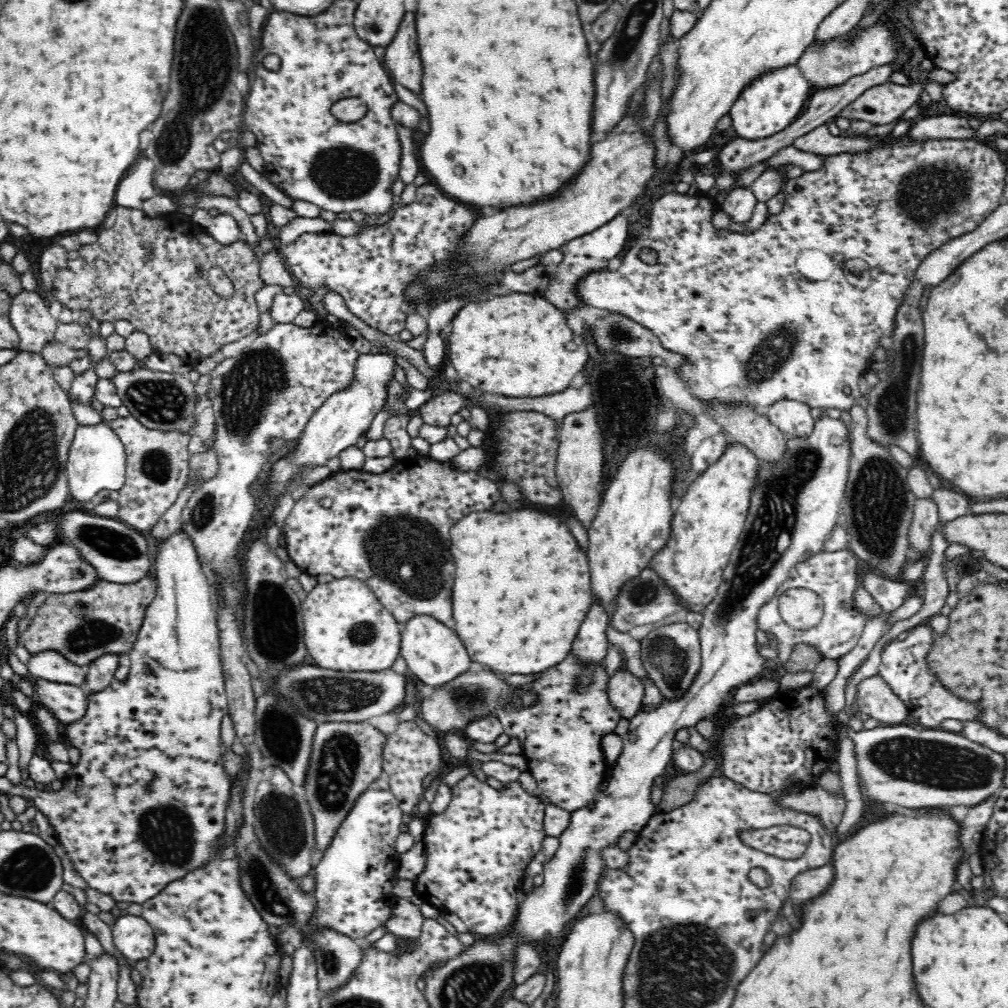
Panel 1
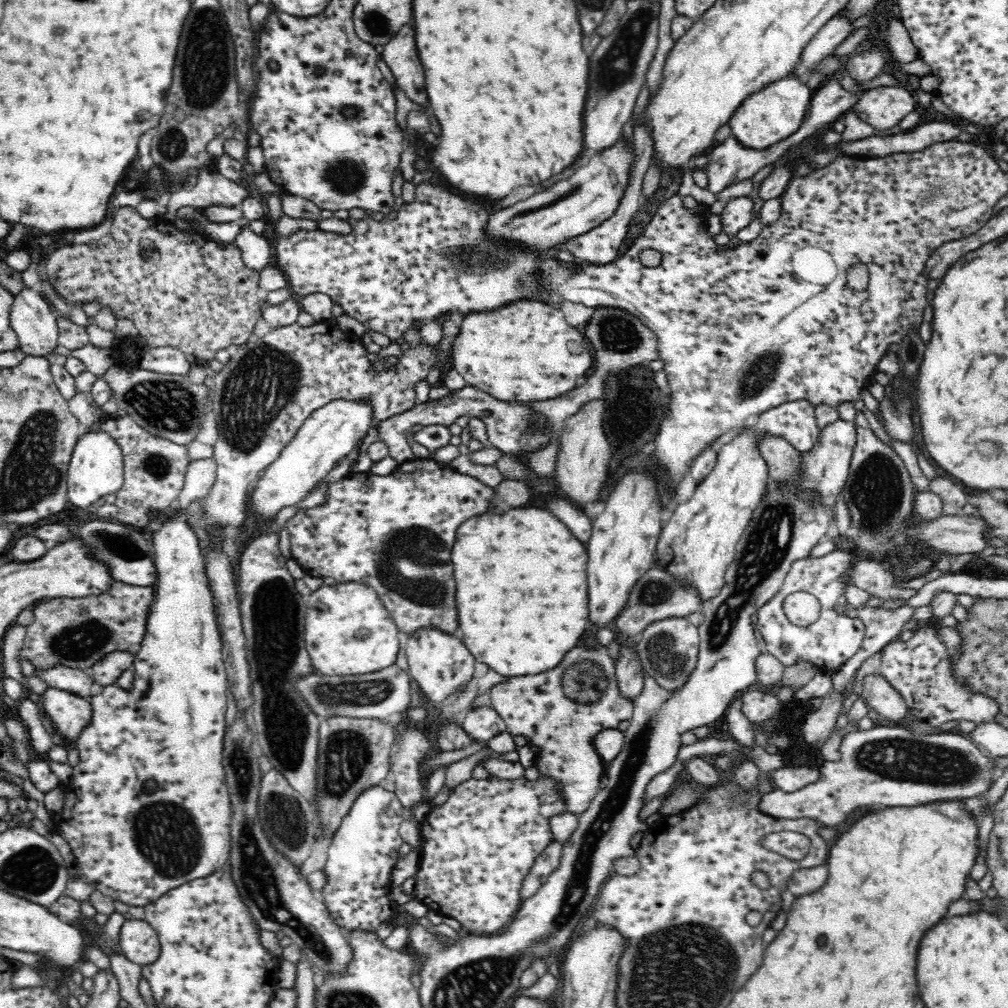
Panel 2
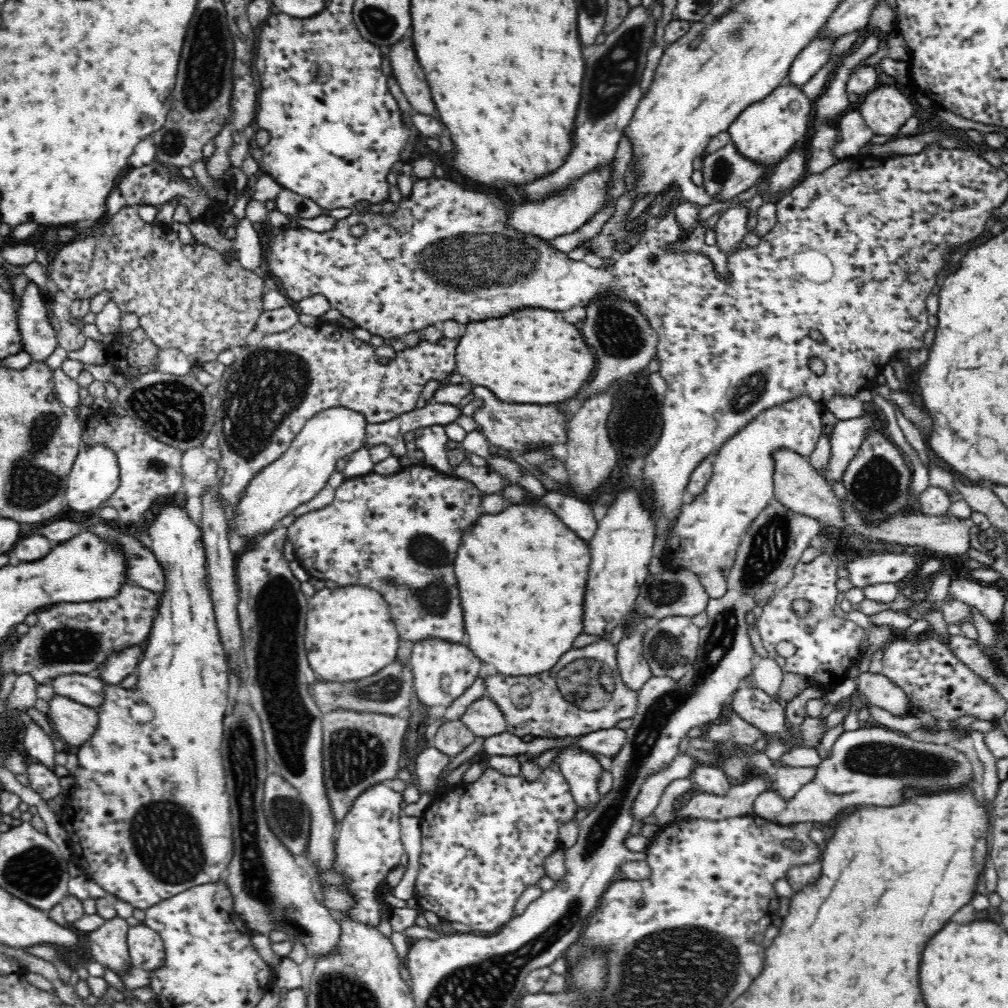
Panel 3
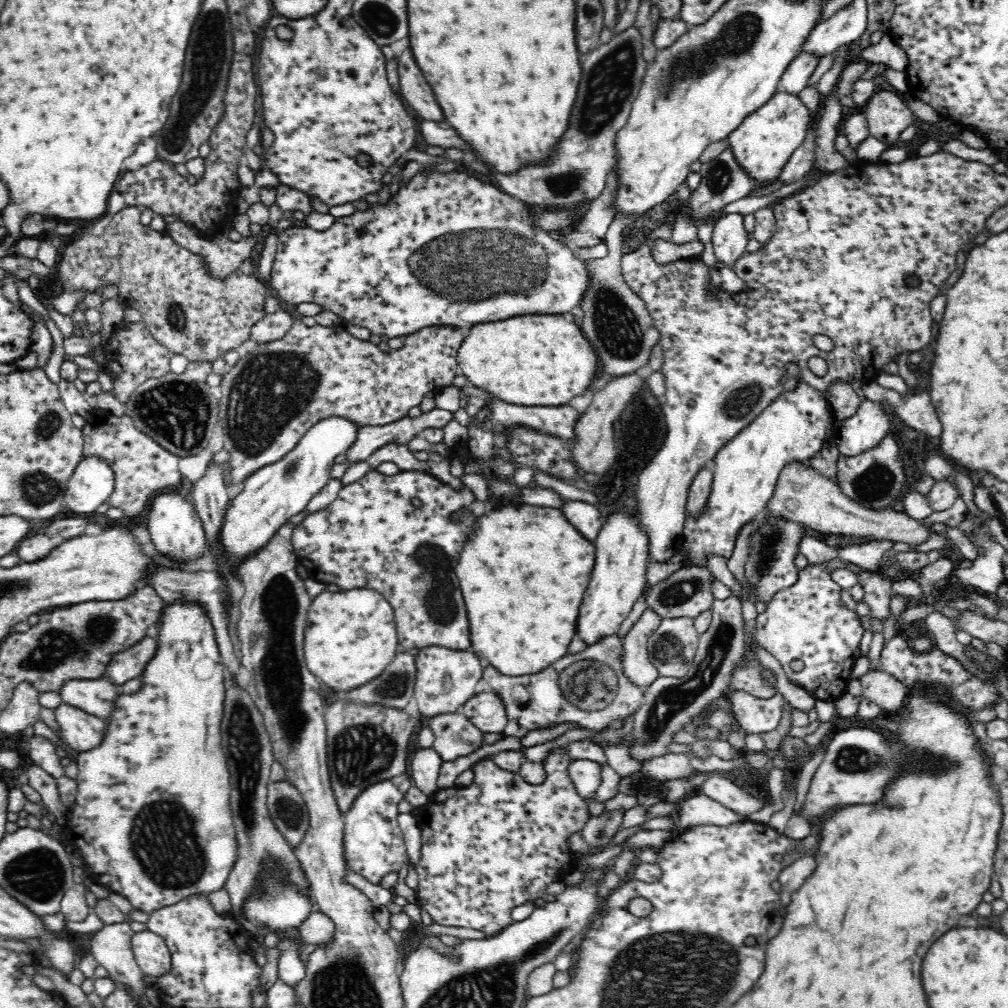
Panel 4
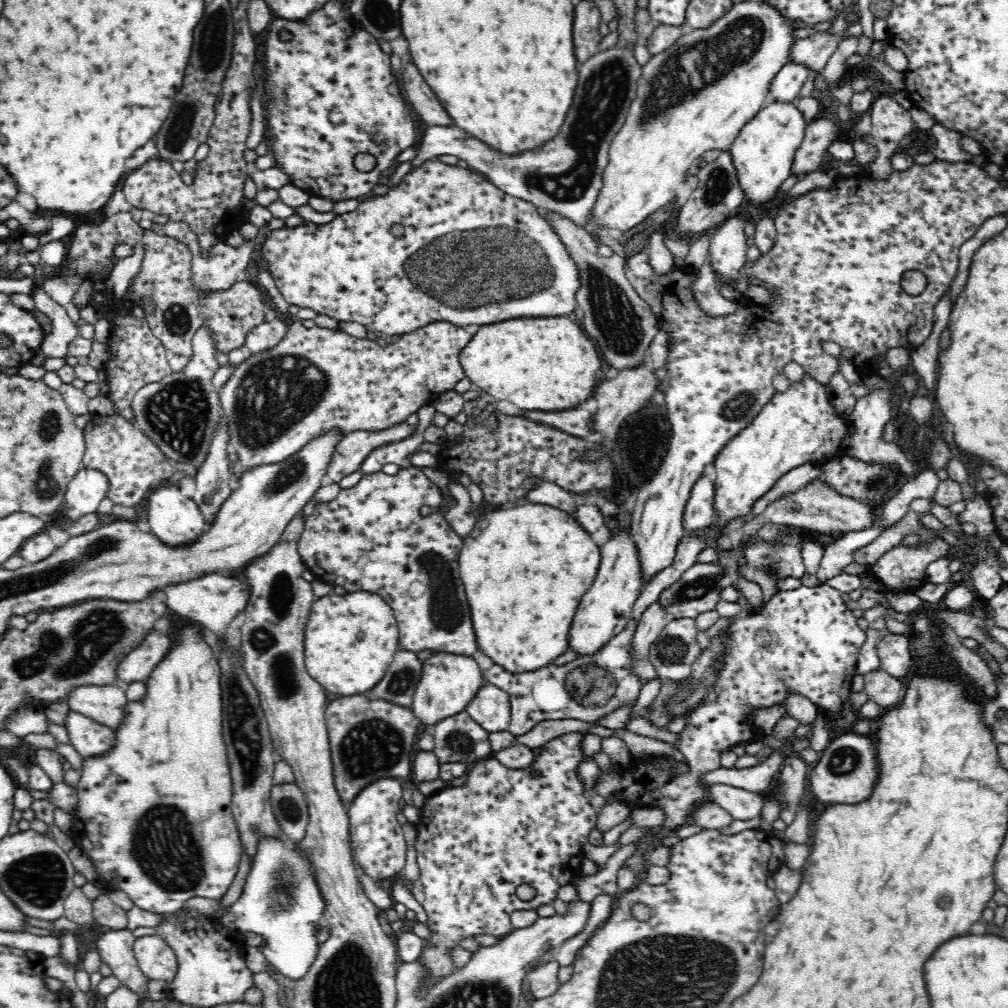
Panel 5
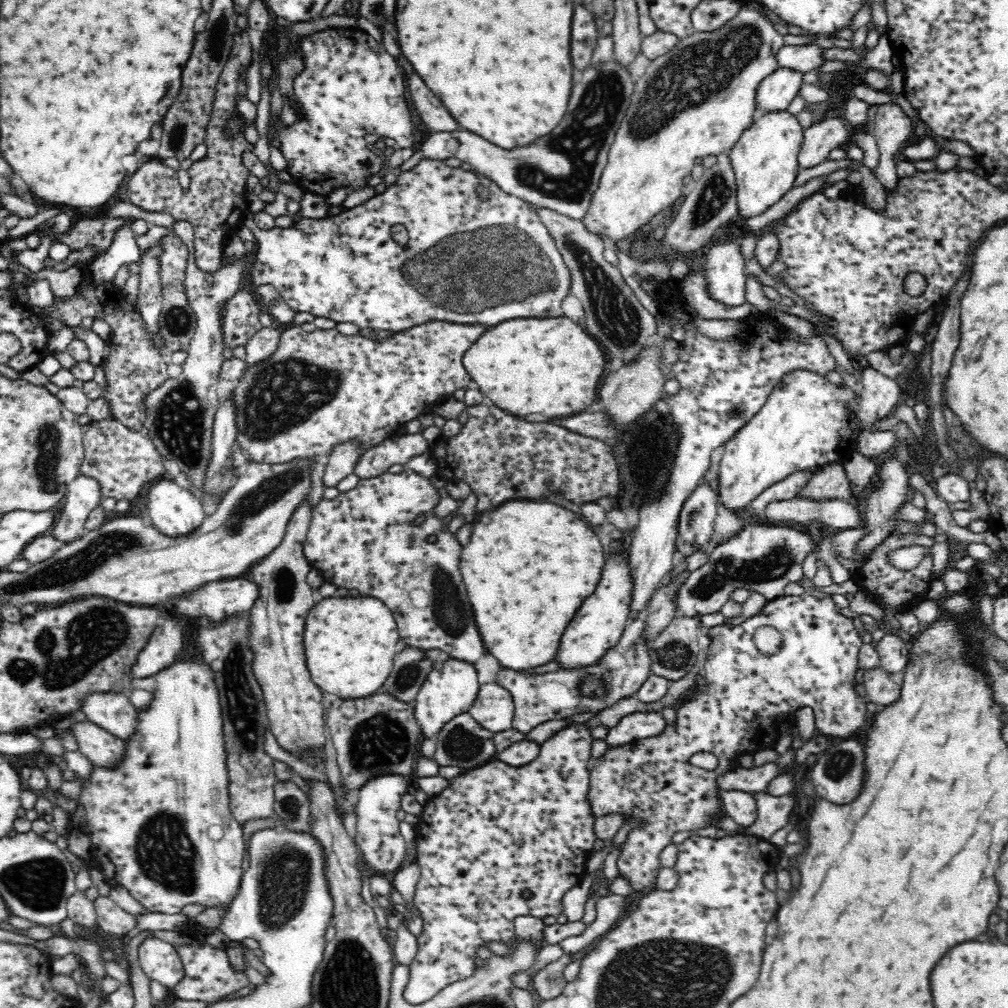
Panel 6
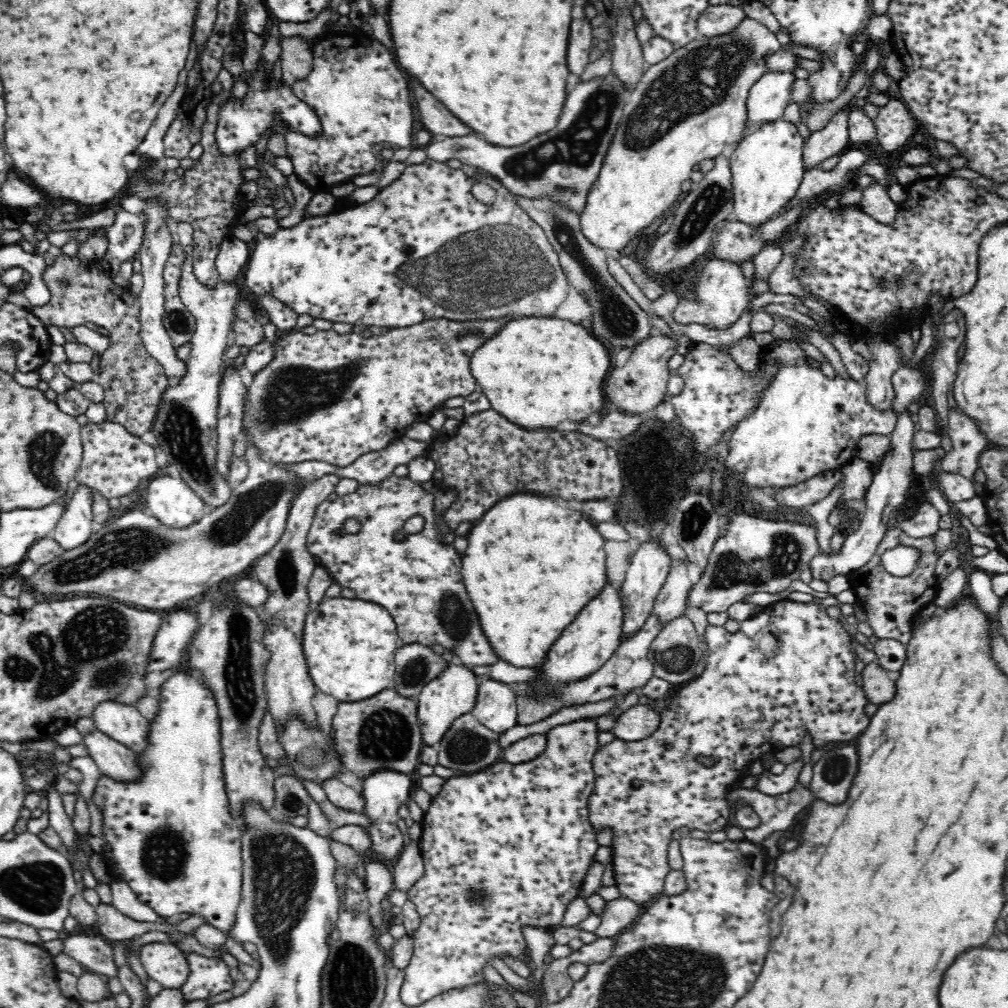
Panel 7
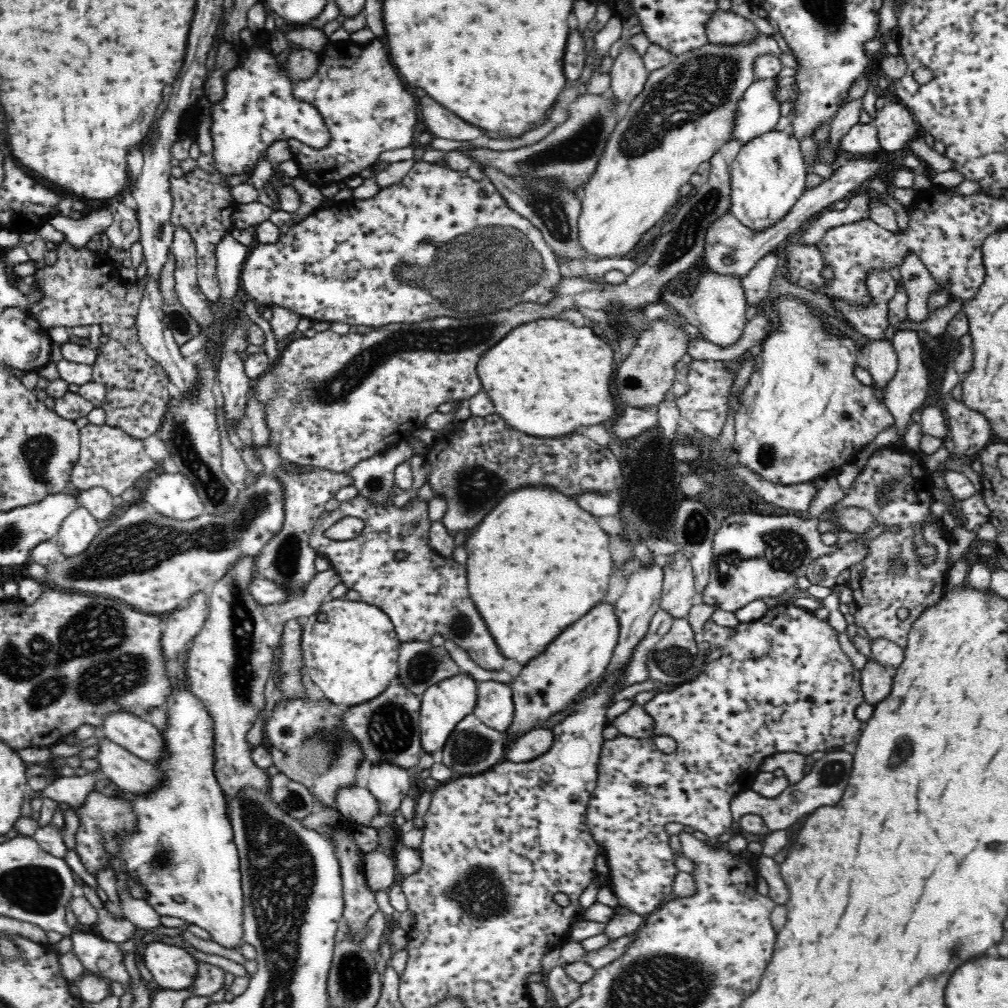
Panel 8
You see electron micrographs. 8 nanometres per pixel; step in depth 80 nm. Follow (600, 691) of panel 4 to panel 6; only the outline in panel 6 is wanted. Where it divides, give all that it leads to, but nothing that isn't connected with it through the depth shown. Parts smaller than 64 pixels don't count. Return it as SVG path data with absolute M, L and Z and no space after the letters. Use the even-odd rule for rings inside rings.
M646 618L628 620L620 640L605 657L593 667L562 669L554 672L529 676L512 669L502 669L497 674L497 683L511 692L515 704L513 728L530 732L538 724L548 720L558 720L584 712L584 710L603 710L616 704L620 698L635 695L651 675L651 658L645 636Z

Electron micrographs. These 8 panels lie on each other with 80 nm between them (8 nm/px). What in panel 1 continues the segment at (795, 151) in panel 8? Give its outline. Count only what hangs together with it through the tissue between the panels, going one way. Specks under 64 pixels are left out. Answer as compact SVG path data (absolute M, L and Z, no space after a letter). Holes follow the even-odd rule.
M797 65L782 67L763 74L746 87L729 110L735 136L750 141L773 137L790 126L801 115L814 90Z

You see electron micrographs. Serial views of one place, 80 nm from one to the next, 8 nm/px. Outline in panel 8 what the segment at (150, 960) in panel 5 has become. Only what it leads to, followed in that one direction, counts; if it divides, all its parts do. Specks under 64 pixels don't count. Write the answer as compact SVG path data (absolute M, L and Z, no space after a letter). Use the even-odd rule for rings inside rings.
M158 941L146 945L142 957L162 989L186 990L198 976L200 960L184 947Z

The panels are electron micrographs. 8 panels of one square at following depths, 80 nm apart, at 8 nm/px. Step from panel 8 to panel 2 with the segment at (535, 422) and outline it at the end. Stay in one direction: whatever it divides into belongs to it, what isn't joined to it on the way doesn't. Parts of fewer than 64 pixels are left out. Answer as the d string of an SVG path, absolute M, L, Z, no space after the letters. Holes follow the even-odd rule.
M522 300L500 308L498 312L470 314L462 320L458 335L453 339L453 366L472 387L479 388L501 401L533 403L540 400L554 400L576 388L580 376L588 376L594 352L590 354L590 344L584 334L570 325L565 315L543 302Z

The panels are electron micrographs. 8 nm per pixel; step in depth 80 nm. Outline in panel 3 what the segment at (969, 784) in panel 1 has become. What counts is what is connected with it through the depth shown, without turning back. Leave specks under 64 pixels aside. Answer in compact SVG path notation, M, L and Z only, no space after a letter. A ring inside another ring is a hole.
M860 727L842 731L826 760L816 767L814 779L802 786L790 802L770 790L756 798L754 814L769 821L780 820L782 825L826 822L852 806L900 804L905 787L939 792L937 789L963 788L973 779L972 764L966 754L948 744L918 742L884 727Z

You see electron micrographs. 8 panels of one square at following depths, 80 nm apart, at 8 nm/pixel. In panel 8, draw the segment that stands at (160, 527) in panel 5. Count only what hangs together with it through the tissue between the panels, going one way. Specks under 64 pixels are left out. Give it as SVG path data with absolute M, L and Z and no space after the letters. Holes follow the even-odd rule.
M166 471L150 480L145 494L140 495L145 502L150 503L156 512L174 520L190 520L205 513L205 506L198 496L196 488L188 476L180 471L171 474Z

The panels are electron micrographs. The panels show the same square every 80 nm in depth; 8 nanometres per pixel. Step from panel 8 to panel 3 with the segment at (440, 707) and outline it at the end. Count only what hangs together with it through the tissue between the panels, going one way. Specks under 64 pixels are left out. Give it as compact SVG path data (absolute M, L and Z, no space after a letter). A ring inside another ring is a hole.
M428 639L413 644L409 665L413 672L415 694L421 704L431 709L434 706L448 708L478 678L482 661L466 644L456 644L440 639Z

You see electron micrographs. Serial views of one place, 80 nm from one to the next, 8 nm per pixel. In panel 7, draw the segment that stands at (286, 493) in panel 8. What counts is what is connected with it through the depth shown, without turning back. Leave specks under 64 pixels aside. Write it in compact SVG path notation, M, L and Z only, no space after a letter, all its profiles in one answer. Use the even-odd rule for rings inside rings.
M329 473L315 480L301 479L296 482L296 494L290 502L285 530L280 540L252 565L257 580L269 590L269 599L259 610L262 611L262 618L270 620L267 624L271 631L263 636L263 643L271 652L266 669L265 690L267 708L277 724L284 724L290 714L299 714L306 724L316 724L316 712L312 706L316 686L308 674L302 648L305 618L310 610L307 586L314 569L318 567L316 559L308 550L307 534L318 506L328 501L328 496L335 492L340 479L338 475Z

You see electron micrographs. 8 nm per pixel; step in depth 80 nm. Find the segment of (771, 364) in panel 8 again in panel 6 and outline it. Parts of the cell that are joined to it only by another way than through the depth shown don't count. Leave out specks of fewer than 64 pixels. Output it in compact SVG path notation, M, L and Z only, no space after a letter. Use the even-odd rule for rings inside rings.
M804 369L790 370L782 376L780 382L772 388L770 396L759 412L725 444L725 453L719 464L720 505L728 510L738 510L750 504L766 488L784 480L796 472L814 474L827 464L846 462L856 447L856 436L862 430L886 432L894 431L898 423L906 423L913 431L918 442L925 440L925 432L919 425L914 409L899 405L889 416L879 419L870 426L863 426L859 411L860 394L844 382L833 383L825 376Z

